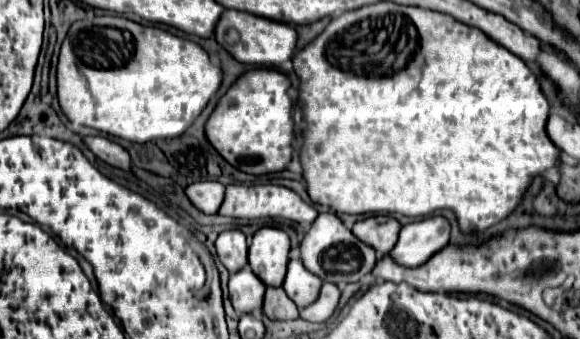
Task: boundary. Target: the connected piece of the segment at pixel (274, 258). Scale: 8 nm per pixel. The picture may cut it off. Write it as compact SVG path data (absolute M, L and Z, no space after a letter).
M262 227L252 237L248 249L248 263L254 275L264 285L280 287L286 277L288 251L290 251L290 237L282 229Z

